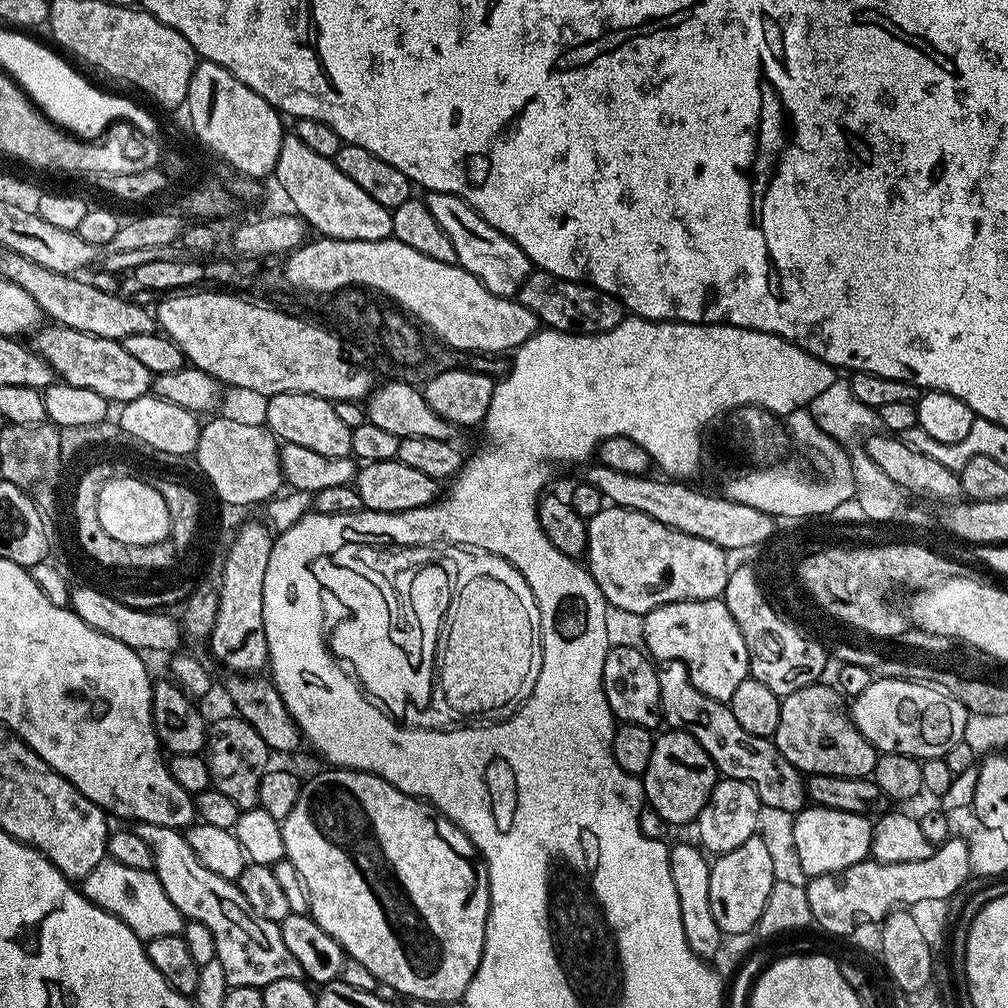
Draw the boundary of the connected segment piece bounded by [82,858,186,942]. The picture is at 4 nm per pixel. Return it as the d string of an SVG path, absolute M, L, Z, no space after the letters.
M105 858L82 881L82 891L90 902L126 922L139 940L147 942L162 938L162 934L179 936L183 933L186 923L184 915L176 909L174 902L170 902L170 898L166 898L166 890L162 890L162 882L158 882L153 871L130 870L130 866L122 866L122 862Z

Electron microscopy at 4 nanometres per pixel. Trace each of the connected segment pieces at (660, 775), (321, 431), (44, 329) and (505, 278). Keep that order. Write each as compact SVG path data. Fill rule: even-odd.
M664 730L656 736L650 766L646 766L642 777L644 798L647 807L654 809L669 826L688 824L691 820L693 823L706 806L717 779L718 773L710 754L706 754L690 734Z
M283 392L267 397L264 420L269 432L277 441L294 446L307 446L326 458L352 456L352 429L338 418L333 401L324 400L309 392Z
M48 322L36 329L30 347L51 366L63 383L94 390L94 394L102 394L102 398L109 402L116 403L117 400L120 406L129 404L139 396L149 395L152 387L154 373L146 370L146 366L142 366L142 362L138 362L138 358L126 351L126 346L118 340L82 334L78 330Z
M428 192L423 197L425 206L434 214L438 226L446 230L450 243L454 246L456 263L466 269L490 294L498 294L509 298L515 297L520 291L522 282L534 271L534 265L522 249L513 240L506 238L486 218L482 218L461 196L445 192Z

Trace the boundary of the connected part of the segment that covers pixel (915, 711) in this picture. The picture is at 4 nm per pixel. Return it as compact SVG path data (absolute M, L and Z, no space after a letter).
M873 679L870 686L854 697L850 704L850 715L856 729L872 743L877 753L906 754L918 761L943 757L954 746L965 743L964 731L968 728L970 712L959 695L937 686L935 683L916 683L887 679Z

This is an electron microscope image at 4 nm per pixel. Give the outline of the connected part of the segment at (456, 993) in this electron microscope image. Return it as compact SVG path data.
M332 766L329 772L320 772L303 781L297 801L293 809L281 823L284 855L294 862L294 870L304 880L308 891L308 910L314 922L342 946L345 957L362 962L370 974L374 974L377 985L393 988L396 992L408 996L409 1001L429 1000L430 1002L446 1002L449 1006L463 1001L466 990L478 970L478 962L482 958L482 950L486 942L486 922L490 914L490 882L488 881L488 865L484 863L467 832L460 829L452 820L438 815L431 804L407 796L390 782L384 781L374 773L352 771L349 768Z

